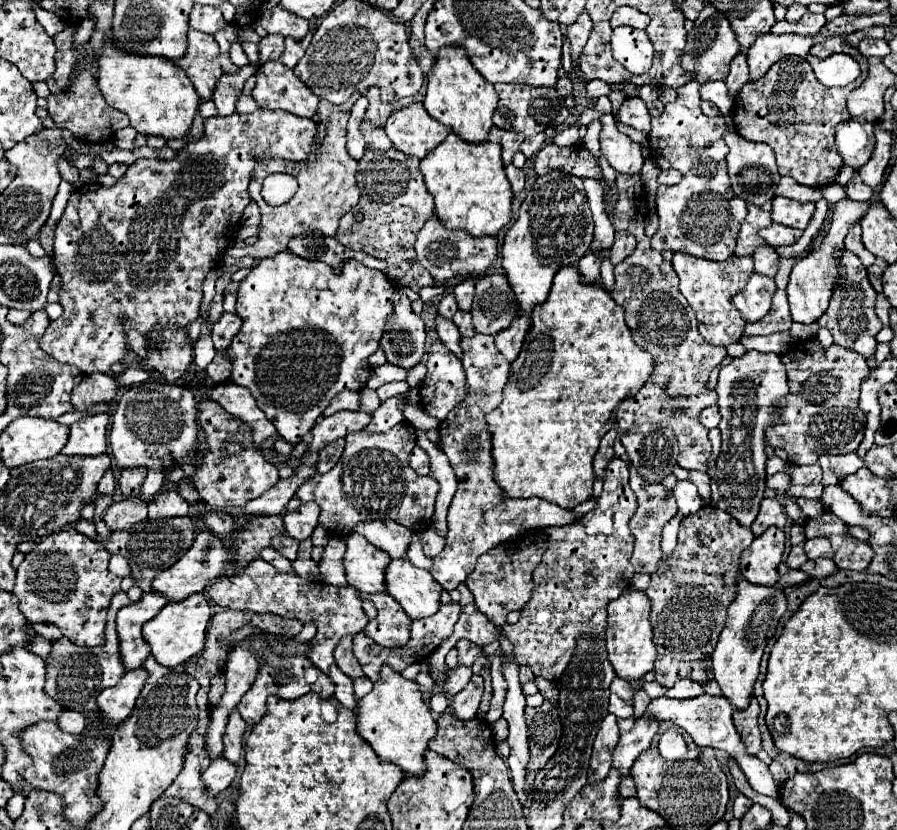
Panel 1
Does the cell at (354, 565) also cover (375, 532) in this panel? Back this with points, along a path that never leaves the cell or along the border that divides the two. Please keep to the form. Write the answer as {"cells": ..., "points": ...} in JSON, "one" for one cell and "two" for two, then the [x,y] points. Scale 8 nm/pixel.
{"cells":"two","points":[[354,532],[360,533],[367,541],[371,542],[371,545],[386,551],[392,560]]}

